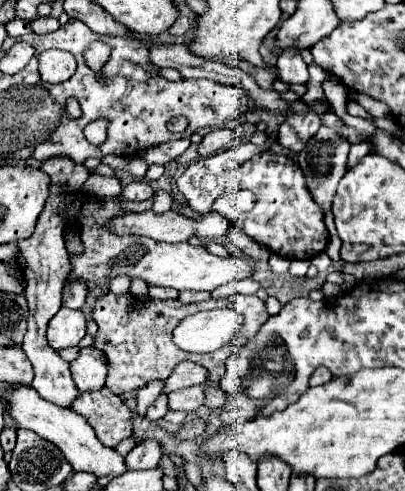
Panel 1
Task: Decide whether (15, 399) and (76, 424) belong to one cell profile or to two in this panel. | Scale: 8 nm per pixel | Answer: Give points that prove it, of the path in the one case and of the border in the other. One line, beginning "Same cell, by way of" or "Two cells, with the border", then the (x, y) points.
Same cell, by way of (46, 415)

